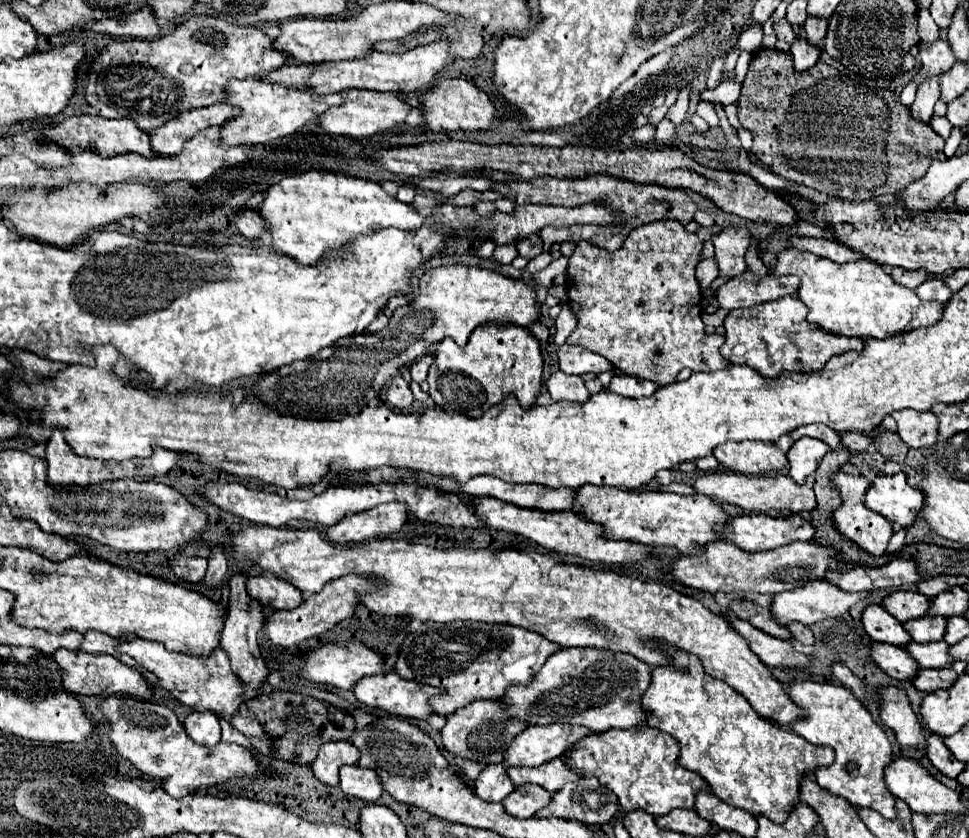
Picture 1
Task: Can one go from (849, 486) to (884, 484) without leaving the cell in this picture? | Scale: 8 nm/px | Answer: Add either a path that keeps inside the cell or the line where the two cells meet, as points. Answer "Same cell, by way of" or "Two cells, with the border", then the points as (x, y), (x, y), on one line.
Two cells, with the border (871, 483), (865, 495), (865, 505), (871, 511), (886, 517), (896, 527)

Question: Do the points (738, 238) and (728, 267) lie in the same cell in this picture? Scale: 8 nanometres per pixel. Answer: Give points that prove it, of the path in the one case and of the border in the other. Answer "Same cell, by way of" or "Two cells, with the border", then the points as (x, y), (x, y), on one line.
Same cell, by way of (726, 259)

